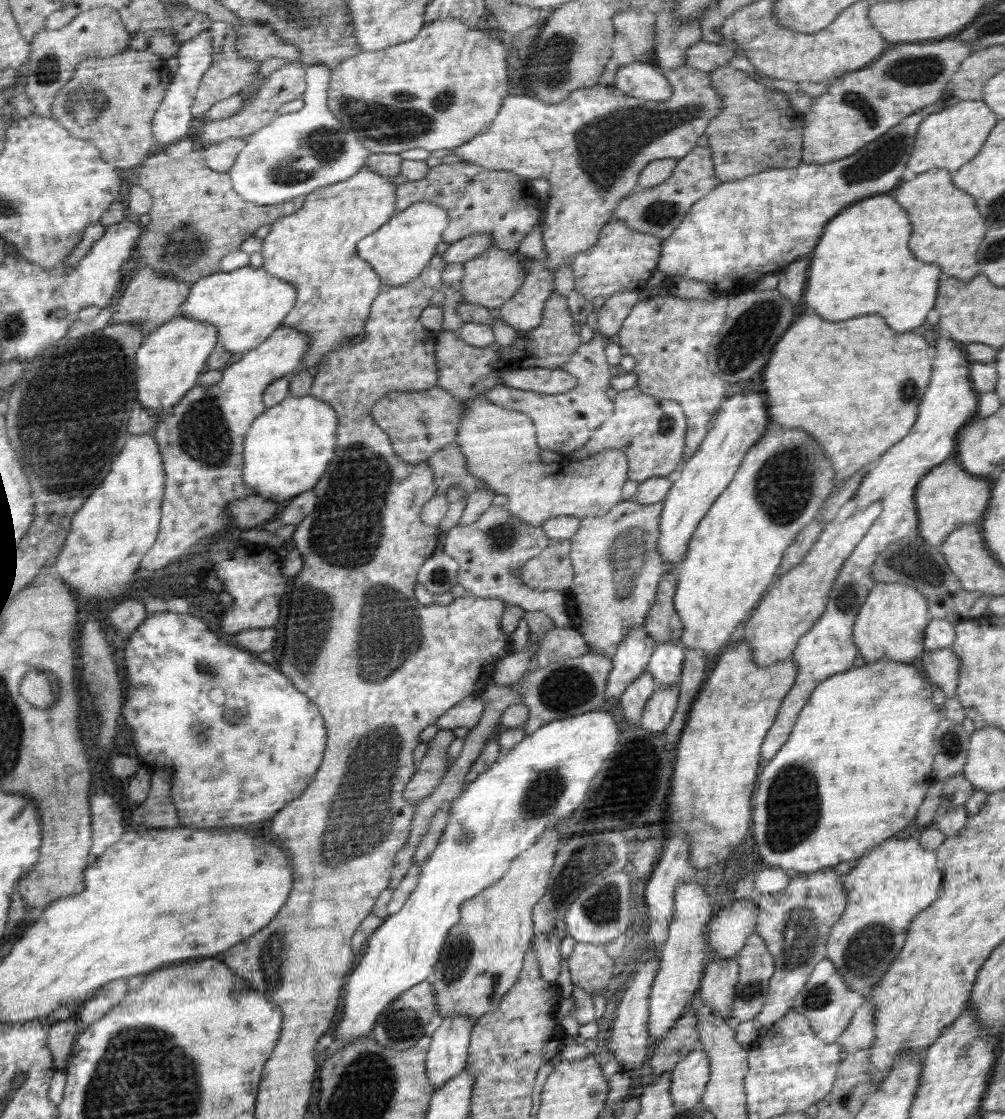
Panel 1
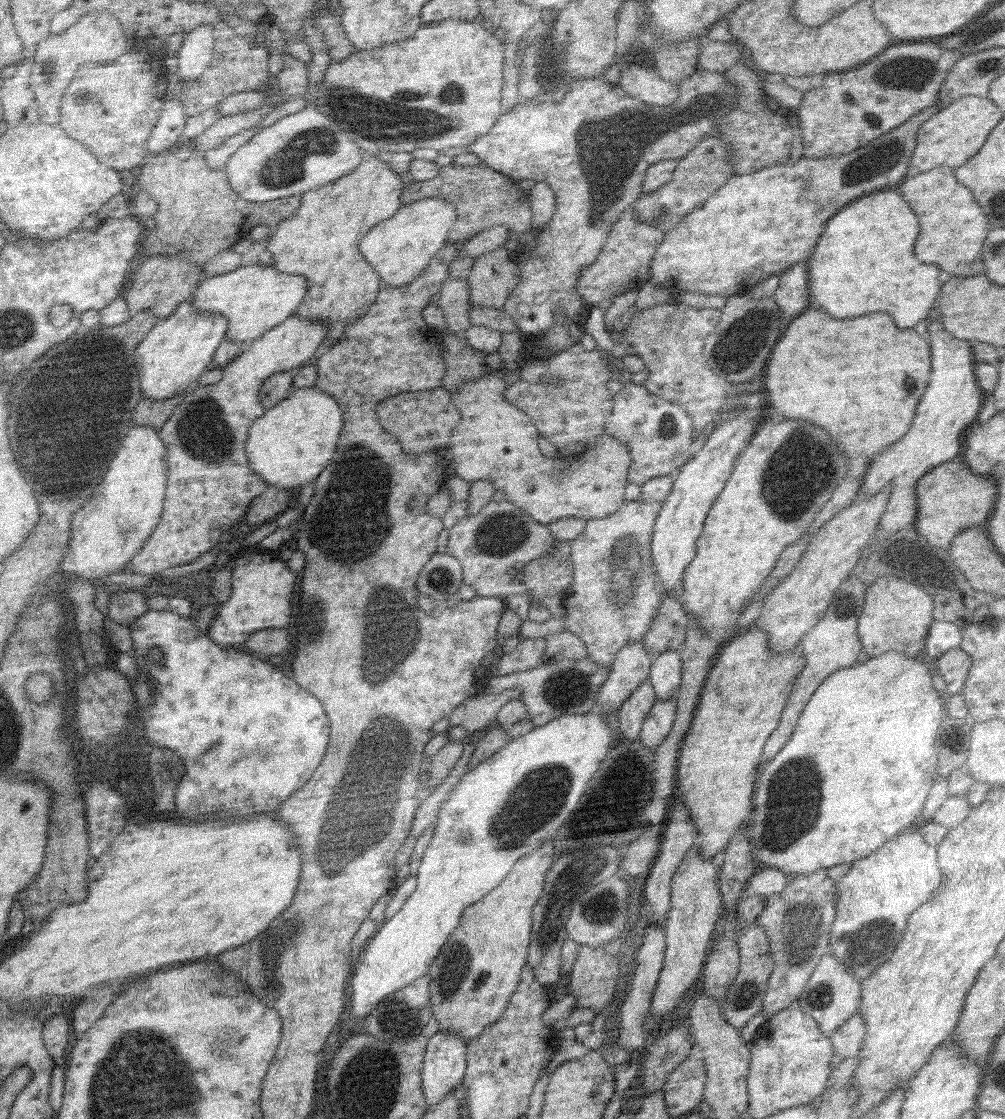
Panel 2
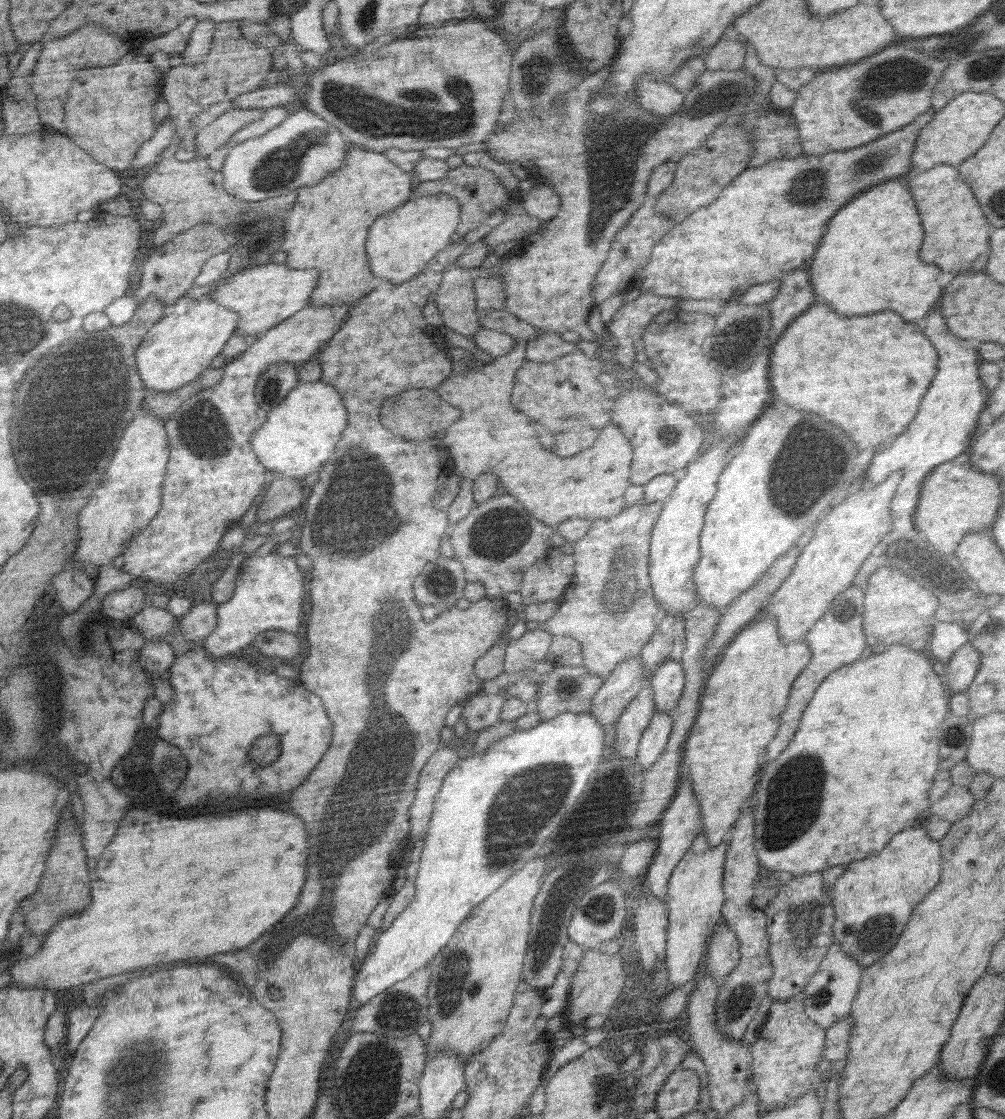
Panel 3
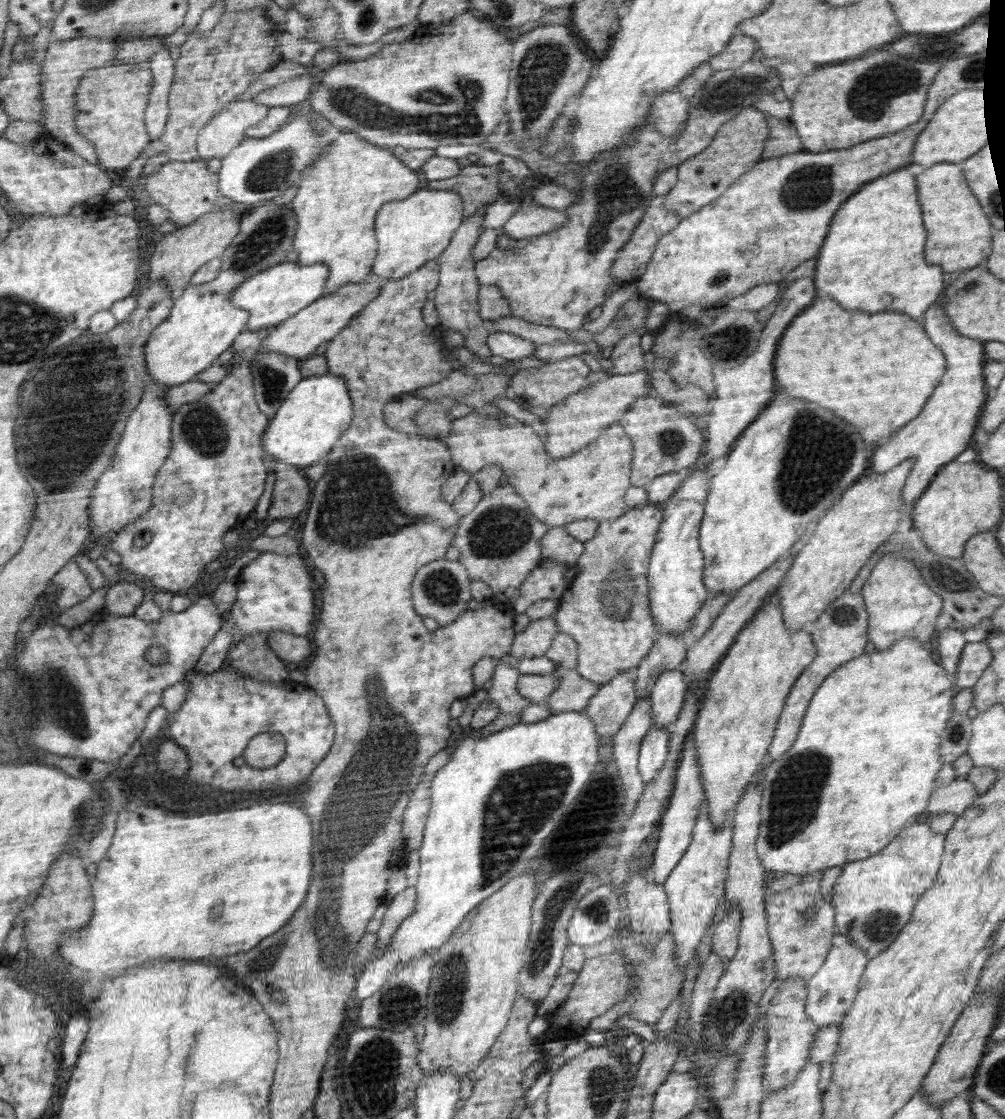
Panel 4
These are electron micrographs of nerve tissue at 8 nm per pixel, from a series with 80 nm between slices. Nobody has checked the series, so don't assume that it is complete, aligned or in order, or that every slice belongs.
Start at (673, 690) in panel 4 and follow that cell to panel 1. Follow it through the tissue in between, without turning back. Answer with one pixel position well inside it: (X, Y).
(666, 665)

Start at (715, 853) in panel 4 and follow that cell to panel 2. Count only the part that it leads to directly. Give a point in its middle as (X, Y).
(696, 904)

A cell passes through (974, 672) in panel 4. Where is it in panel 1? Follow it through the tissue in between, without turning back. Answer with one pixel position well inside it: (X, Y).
(942, 667)

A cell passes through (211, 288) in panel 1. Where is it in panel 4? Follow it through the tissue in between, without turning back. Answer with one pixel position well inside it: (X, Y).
(275, 295)

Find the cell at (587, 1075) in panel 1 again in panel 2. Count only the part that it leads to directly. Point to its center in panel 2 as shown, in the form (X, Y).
(576, 1097)

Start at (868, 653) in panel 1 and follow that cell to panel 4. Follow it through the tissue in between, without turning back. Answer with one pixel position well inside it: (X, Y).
(900, 606)

